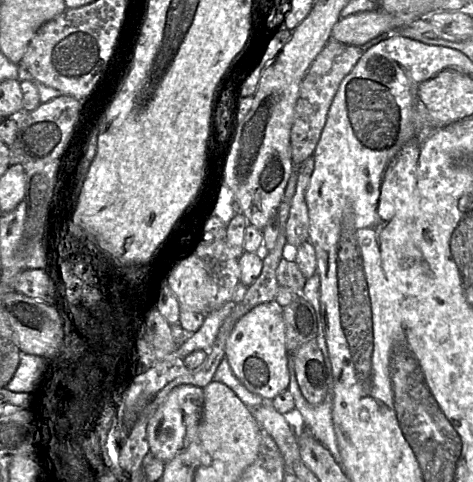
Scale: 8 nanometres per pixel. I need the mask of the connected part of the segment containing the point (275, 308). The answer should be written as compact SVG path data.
M275 300L254 307L237 321L225 345L225 358L235 377L265 400L273 400L289 386L282 309Z

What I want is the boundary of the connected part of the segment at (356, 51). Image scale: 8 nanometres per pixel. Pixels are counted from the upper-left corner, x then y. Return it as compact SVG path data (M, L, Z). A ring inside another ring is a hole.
M330 38L310 65L300 83L294 110L294 121L290 132L291 157L294 165L301 165L313 155L339 85L354 68L363 53L360 46L343 44Z

